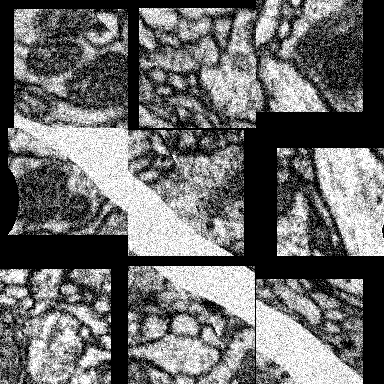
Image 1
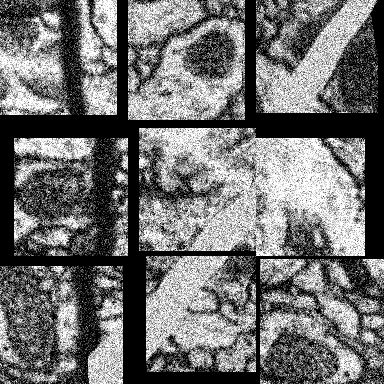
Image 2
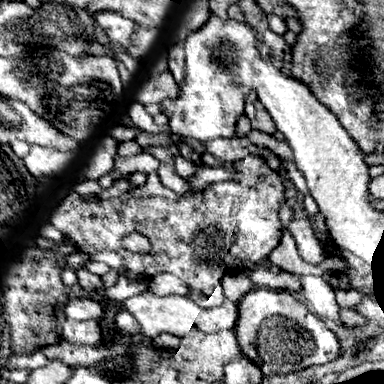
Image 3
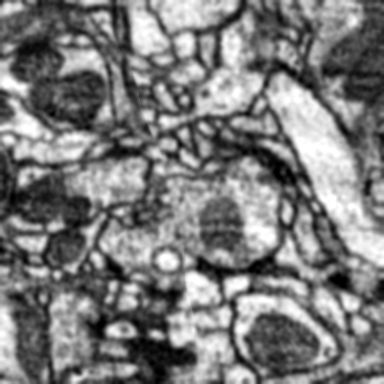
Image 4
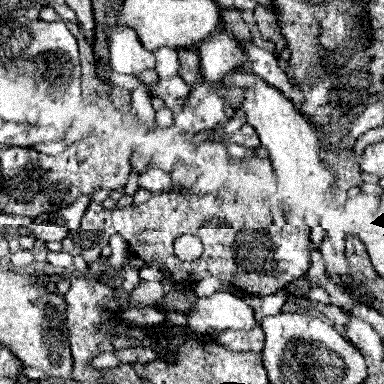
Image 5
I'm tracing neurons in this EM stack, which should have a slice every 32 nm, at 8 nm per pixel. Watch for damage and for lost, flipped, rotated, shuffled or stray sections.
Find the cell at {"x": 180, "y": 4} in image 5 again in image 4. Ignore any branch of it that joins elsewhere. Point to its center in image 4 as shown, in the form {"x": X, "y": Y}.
{"x": 181, "y": 4}

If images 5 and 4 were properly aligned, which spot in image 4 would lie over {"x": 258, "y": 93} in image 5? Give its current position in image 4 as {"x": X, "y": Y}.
{"x": 279, "y": 79}

